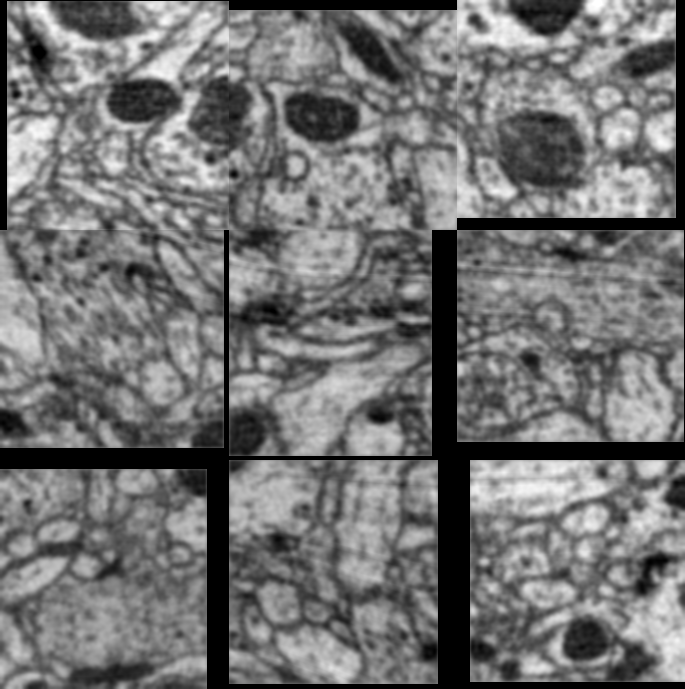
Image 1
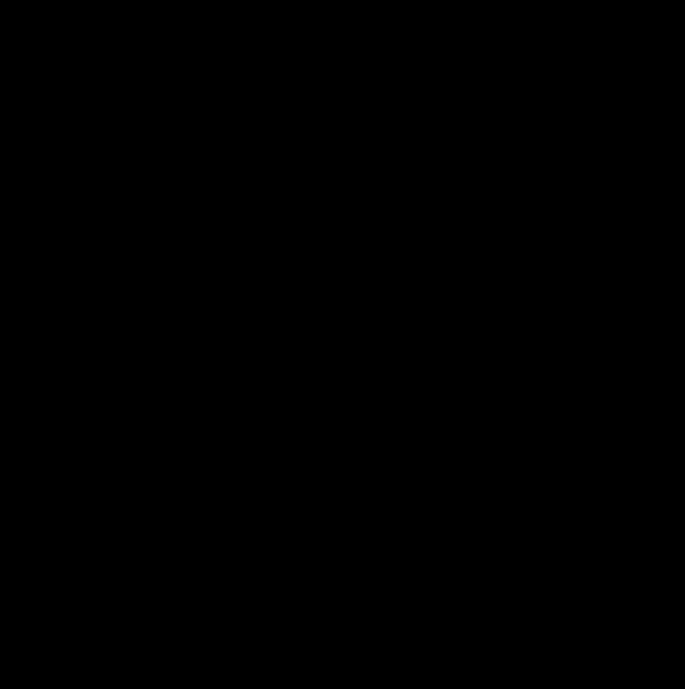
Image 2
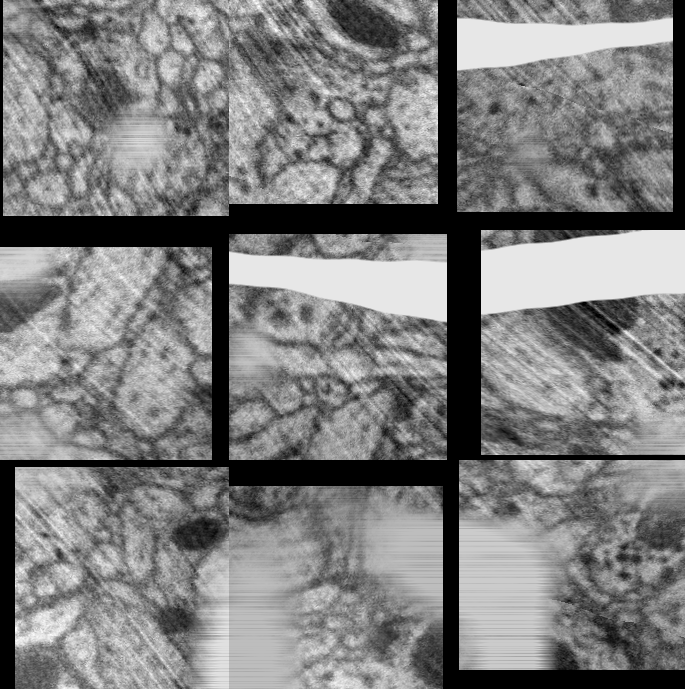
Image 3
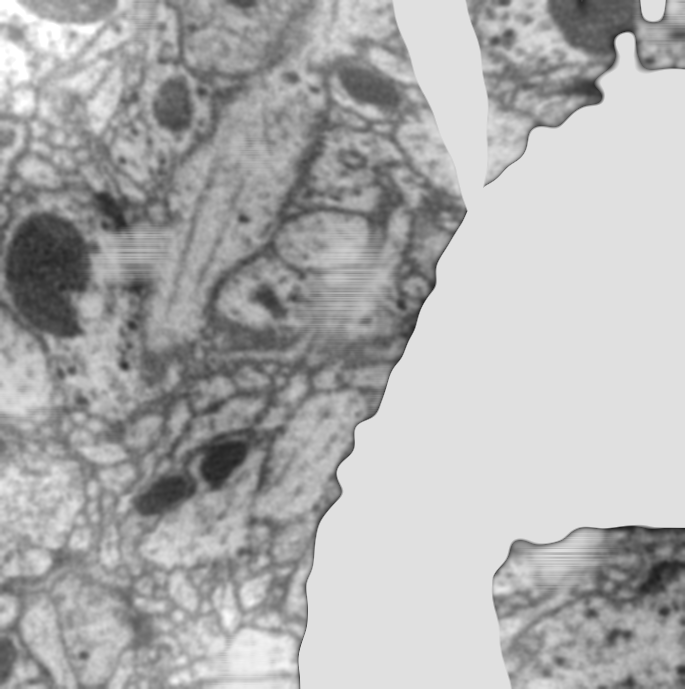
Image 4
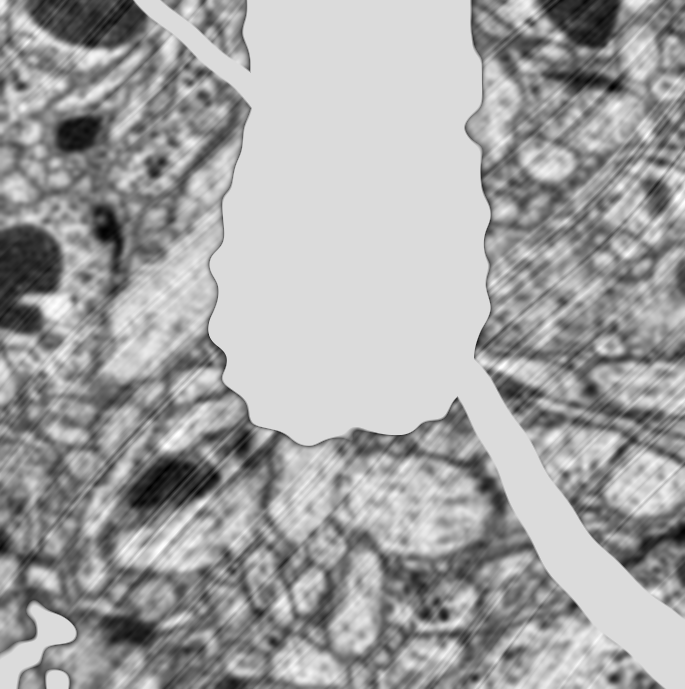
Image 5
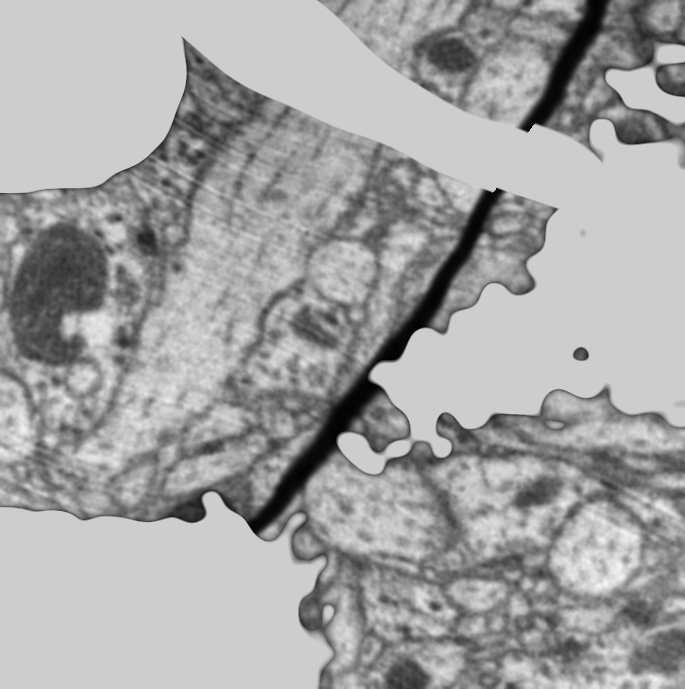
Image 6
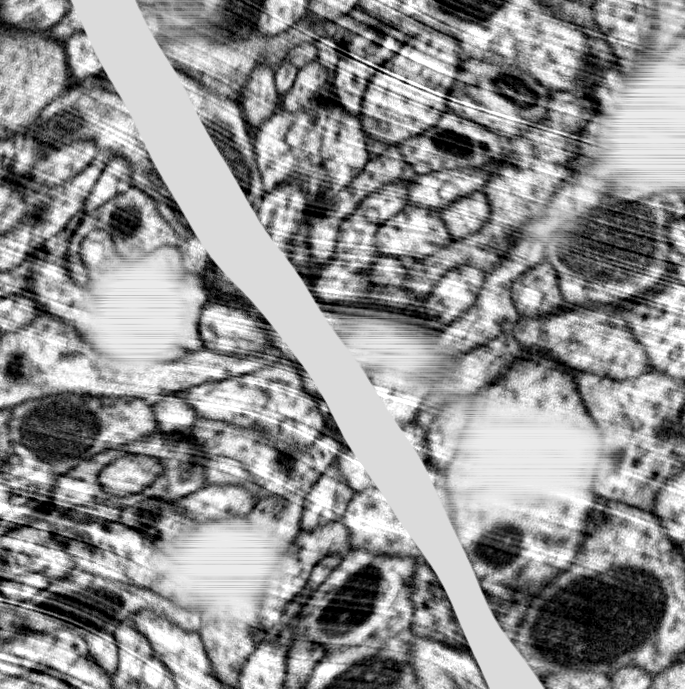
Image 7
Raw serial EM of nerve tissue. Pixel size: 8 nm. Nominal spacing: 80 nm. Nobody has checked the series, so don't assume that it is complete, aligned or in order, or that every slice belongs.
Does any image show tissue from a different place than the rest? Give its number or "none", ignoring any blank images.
7

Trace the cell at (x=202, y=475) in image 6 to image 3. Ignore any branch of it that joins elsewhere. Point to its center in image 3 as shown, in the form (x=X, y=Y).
(x=282, y=437)

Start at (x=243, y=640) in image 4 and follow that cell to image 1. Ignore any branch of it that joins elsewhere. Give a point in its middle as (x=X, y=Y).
(x=316, y=656)

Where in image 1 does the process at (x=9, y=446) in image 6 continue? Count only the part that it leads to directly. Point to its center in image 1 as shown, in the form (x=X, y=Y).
(x=0, y=300)

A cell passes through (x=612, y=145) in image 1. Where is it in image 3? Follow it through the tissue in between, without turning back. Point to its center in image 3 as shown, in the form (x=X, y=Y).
(x=170, y=67)

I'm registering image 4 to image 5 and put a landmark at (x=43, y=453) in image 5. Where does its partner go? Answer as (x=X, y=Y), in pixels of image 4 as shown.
(x=75, y=469)

